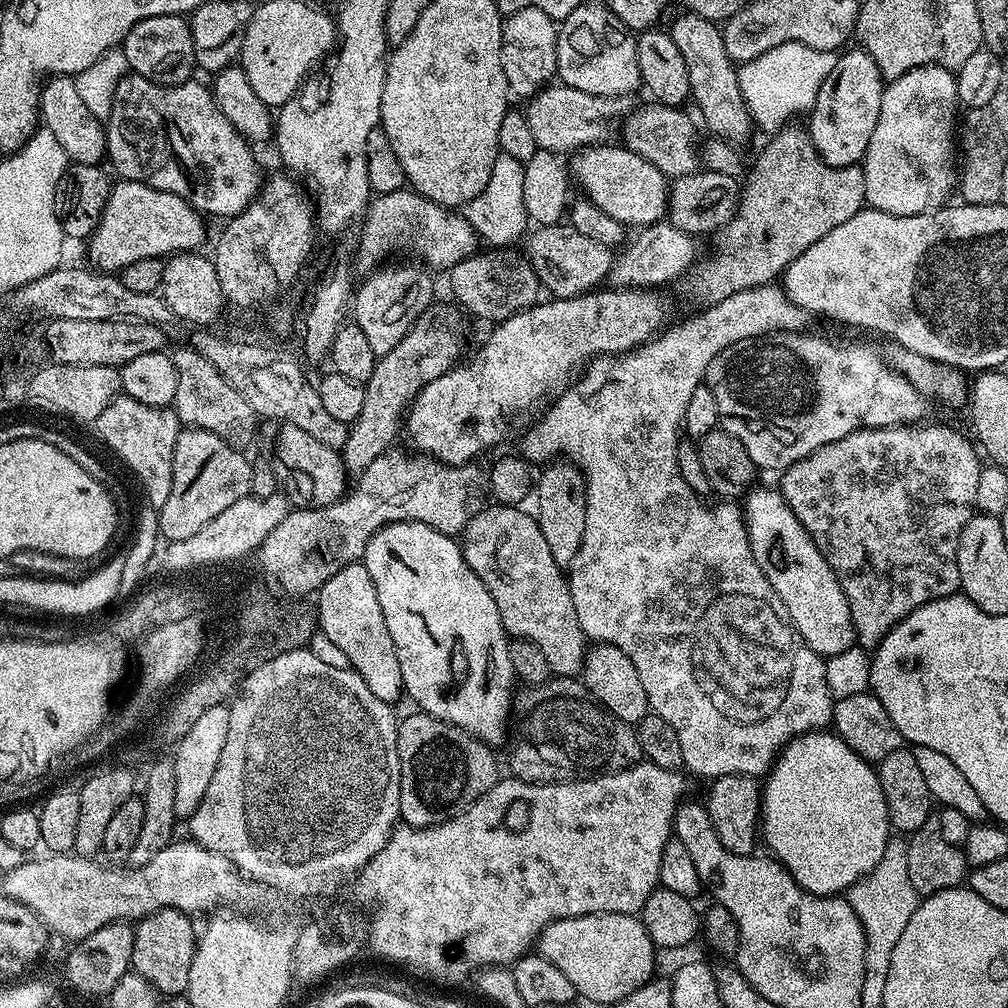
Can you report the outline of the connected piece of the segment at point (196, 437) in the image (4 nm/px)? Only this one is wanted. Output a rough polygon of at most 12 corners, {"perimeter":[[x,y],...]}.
{"perimeter":[[181,427],[165,541],[193,537],[251,493],[253,465],[210,430]]}

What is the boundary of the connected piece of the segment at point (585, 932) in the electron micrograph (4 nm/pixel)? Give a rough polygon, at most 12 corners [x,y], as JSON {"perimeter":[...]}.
{"perimeter":[[639,915],[553,920],[538,952],[608,1006],[653,979]]}

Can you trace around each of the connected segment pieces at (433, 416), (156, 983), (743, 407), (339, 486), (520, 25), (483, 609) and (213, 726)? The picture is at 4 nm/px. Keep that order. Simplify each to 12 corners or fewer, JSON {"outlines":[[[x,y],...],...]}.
{"outlines":[[[651,287],[548,298],[413,398],[442,464],[669,323]],[[163,908],[135,925],[132,968],[157,993],[188,987],[198,928]],[[771,332],[717,354],[719,427],[760,470],[929,397],[868,344]],[[268,422],[293,505],[345,495],[344,457],[293,424]],[[533,7],[505,19],[502,70],[530,98],[555,77],[557,23]],[[379,528],[362,562],[407,699],[509,739],[509,635],[459,543]],[[230,707],[203,711],[175,746],[174,810],[198,810],[218,770]]]}

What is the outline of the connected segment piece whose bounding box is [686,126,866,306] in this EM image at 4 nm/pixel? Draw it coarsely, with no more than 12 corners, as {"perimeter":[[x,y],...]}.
{"perimeter":[[785,126],[751,165],[701,305],[779,281],[865,207],[862,168]]}

